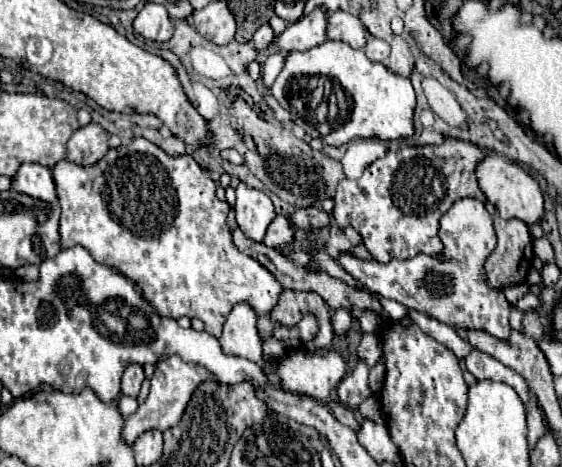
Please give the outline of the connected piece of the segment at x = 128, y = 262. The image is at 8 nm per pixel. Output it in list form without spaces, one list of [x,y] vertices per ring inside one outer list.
[[[132,138],[128,144],[122,144],[118,148],[110,148],[108,154],[98,160],[94,166],[78,166],[78,164],[72,164],[68,160],[62,160],[60,164],[56,164],[52,168],[52,174],[54,174],[54,182],[56,182],[56,192],[58,192],[58,200],[60,200],[60,206],[62,206],[62,216],[60,216],[60,246],[62,250],[66,248],[72,248],[76,244],[84,246],[96,262],[100,264],[106,264],[110,268],[116,268],[118,272],[122,272],[126,278],[130,278],[132,282],[136,282],[142,290],[142,296],[154,306],[156,314],[160,318],[180,318],[180,316],[188,316],[188,318],[200,318],[206,326],[206,332],[220,338],[222,334],[222,324],[226,320],[226,316],[230,314],[230,310],[236,306],[236,304],[250,304],[258,316],[262,314],[268,314],[274,306],[276,306],[276,300],[282,292],[282,286],[280,282],[256,260],[252,260],[250,256],[246,256],[244,252],[240,252],[234,242],[232,242],[232,232],[228,228],[228,212],[230,212],[230,206],[226,200],[218,200],[216,198],[216,184],[210,180],[208,172],[204,168],[198,166],[198,162],[192,158],[192,156],[168,156],[162,148],[158,148],[156,144],[148,142],[146,138]]]

